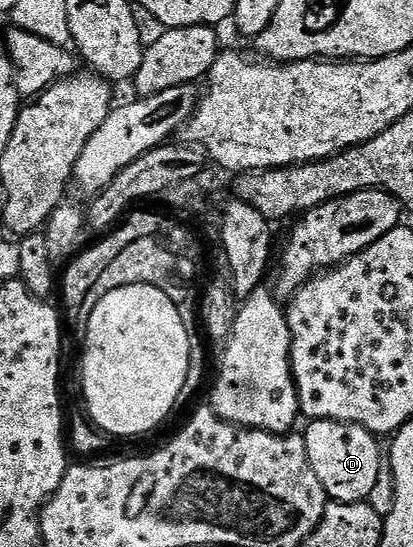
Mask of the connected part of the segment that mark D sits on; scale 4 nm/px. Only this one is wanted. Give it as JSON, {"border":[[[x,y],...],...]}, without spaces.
{"border":[[[314,420],[302,432],[306,442],[306,454],[310,458],[310,466],[314,466],[314,474],[318,474],[318,482],[326,490],[329,501],[337,504],[363,504],[368,495],[378,486],[380,469],[381,441],[370,430],[350,422],[334,422],[333,420]]]}

